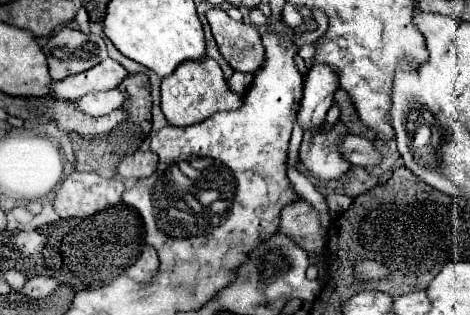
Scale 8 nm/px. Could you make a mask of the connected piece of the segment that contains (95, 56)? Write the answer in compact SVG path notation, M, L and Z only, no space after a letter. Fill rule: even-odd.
M62 28L56 32L48 44L42 46L42 52L48 58L54 80L84 72L108 56L106 44L100 36L84 34L74 28Z

